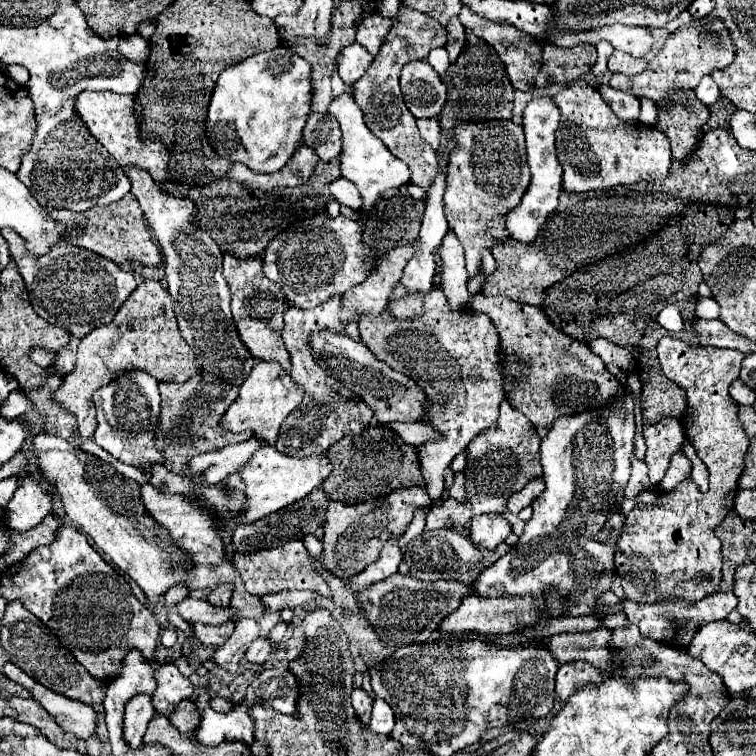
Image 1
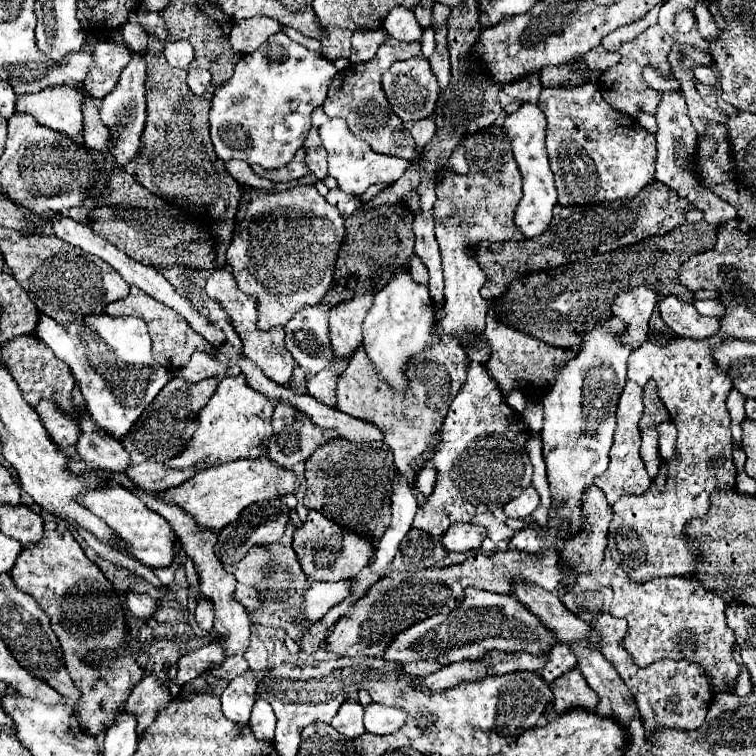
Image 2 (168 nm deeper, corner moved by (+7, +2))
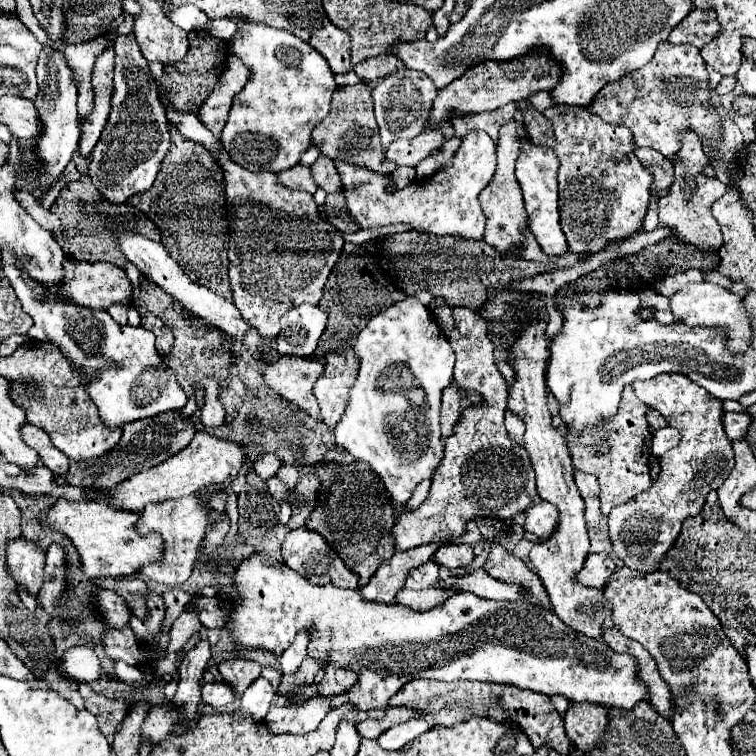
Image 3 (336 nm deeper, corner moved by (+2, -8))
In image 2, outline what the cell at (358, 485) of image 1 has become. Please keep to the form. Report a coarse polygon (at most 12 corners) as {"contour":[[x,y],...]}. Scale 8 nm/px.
{"contour":[[333,439],[303,503],[377,547],[391,523],[385,443]]}

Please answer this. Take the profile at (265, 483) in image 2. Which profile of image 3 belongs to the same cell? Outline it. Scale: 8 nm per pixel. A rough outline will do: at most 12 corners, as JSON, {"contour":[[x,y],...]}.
{"contour":[[228,493],[146,505],[138,529],[164,537],[164,561],[140,573],[180,587]]}

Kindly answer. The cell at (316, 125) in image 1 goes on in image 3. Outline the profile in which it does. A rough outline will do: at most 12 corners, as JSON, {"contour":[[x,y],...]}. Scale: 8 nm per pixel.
{"contour":[[320,155],[312,165],[316,185],[326,193],[342,189],[332,159]]}

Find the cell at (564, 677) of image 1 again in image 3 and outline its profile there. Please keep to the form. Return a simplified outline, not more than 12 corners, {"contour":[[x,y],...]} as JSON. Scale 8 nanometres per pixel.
{"contour":[[570,703],[566,735],[592,751],[606,729],[608,711],[596,703]]}

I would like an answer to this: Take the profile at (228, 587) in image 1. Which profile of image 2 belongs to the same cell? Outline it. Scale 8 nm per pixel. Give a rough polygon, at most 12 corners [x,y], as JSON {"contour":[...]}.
{"contour":[[199,599],[195,623],[201,629],[213,627],[213,605]]}

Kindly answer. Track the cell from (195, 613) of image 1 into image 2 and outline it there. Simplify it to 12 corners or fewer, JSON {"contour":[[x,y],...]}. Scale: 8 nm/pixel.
{"contour":[[127,591],[127,607],[141,621],[153,615],[153,597]]}

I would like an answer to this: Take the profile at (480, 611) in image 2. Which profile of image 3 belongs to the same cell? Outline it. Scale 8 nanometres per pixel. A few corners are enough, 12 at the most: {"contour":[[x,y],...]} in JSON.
{"contour":[[234,575],[232,639],[354,669],[360,711],[412,679],[508,683],[632,709],[636,661],[530,603],[418,613],[312,585]]}

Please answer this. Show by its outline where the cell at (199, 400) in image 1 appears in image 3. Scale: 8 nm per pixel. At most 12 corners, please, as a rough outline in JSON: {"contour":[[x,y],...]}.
{"contour":[[180,409],[128,423],[106,457],[72,461],[66,481],[114,487],[188,447]]}

